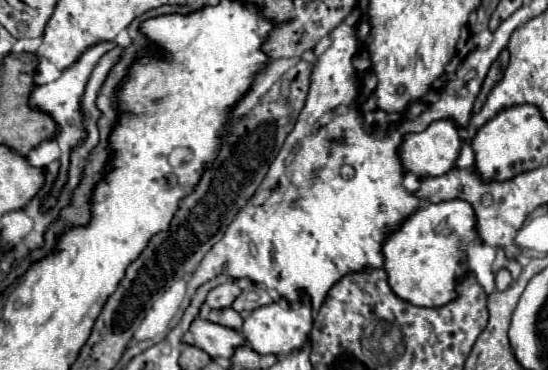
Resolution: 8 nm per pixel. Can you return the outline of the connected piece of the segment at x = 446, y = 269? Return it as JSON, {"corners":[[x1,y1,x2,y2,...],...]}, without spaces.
{"corners":[[449,200,449,202,429,204,429,208,419,210,413,216,409,216,403,222,403,226,397,232,393,232,383,244,385,272,389,276,389,286,393,288,393,292,397,292,397,296,401,296,403,300,409,300,411,304,417,304,417,306,437,308,441,304,447,304,449,300,453,300,453,296,457,296,453,280,457,280,457,276,461,276,461,272,467,274,467,264,465,264,467,248,475,238,477,238,475,216,473,216,473,208,467,202]]}

